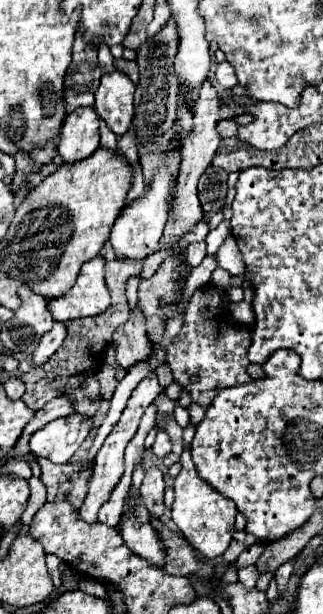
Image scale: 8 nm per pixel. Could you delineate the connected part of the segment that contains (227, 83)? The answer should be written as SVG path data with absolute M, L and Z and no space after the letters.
M224 60L222 64L218 64L216 80L218 80L218 84L220 84L224 90L230 90L232 86L236 86L236 74L234 74L232 66L230 66L226 60Z

